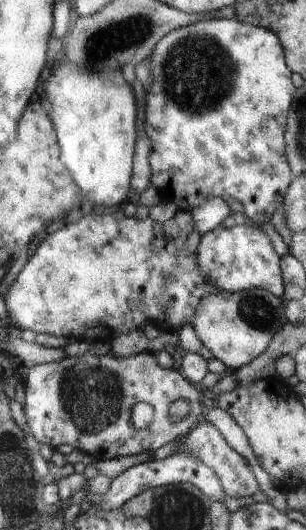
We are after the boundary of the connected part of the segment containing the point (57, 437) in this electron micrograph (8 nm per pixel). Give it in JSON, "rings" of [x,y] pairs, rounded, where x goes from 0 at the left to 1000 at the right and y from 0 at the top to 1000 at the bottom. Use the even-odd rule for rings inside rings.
{"rings":[[[507,660],[448,666],[448,670],[428,670],[428,674],[376,674],[363,664],[330,670],[330,674],[320,674],[317,668],[288,664],[278,664],[271,670],[258,670],[258,674],[212,672],[199,681],[186,681],[186,685],[134,685],[98,691],[75,713],[75,728],[82,757],[75,764],[59,770],[62,785],[72,789],[75,800],[92,800],[95,811],[108,817],[124,836],[134,836],[134,840],[160,840],[160,843],[173,843],[176,847],[196,840],[219,838],[225,843],[235,843],[235,847],[255,847],[291,855],[291,858],[307,864],[307,872],[330,870],[330,866],[428,862],[428,858],[454,858],[454,855],[520,855],[520,843],[533,843],[533,840],[559,840],[559,832],[582,834],[588,826],[611,825],[618,815],[631,813],[634,808],[644,808],[650,783],[657,783],[657,760],[650,760],[650,749],[644,749],[644,734],[637,734],[637,730],[624,730],[618,717],[605,715],[592,704],[565,700],[562,692],[552,694],[520,689],[520,672]],[[578,753],[611,753],[611,757],[624,760],[624,779],[618,779],[605,791],[592,791],[592,794],[565,798],[565,794],[552,794],[552,764],[559,764],[565,757],[578,757]],[[448,760],[480,760],[480,764],[493,764],[493,768],[500,768],[500,775],[507,775],[500,794],[480,806],[467,806],[467,809],[448,809],[448,806],[435,802],[428,791],[431,772],[448,764]]]}

